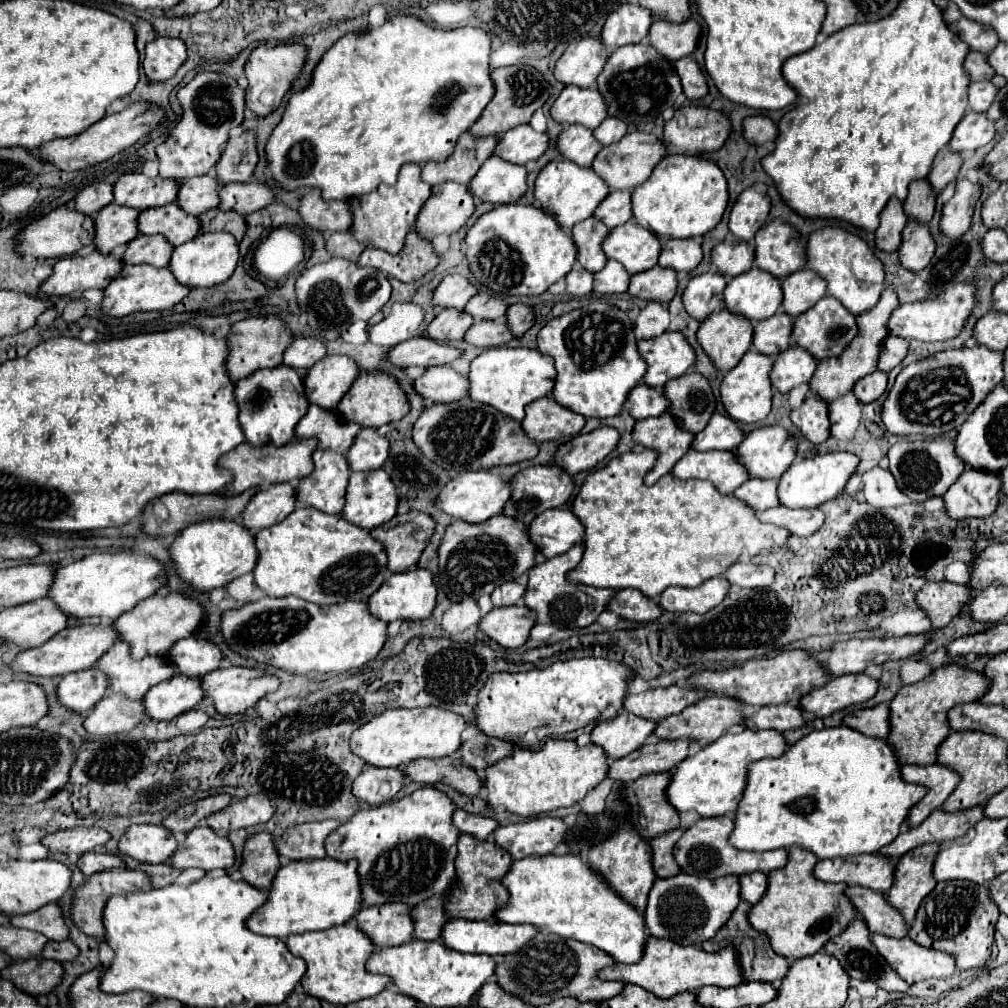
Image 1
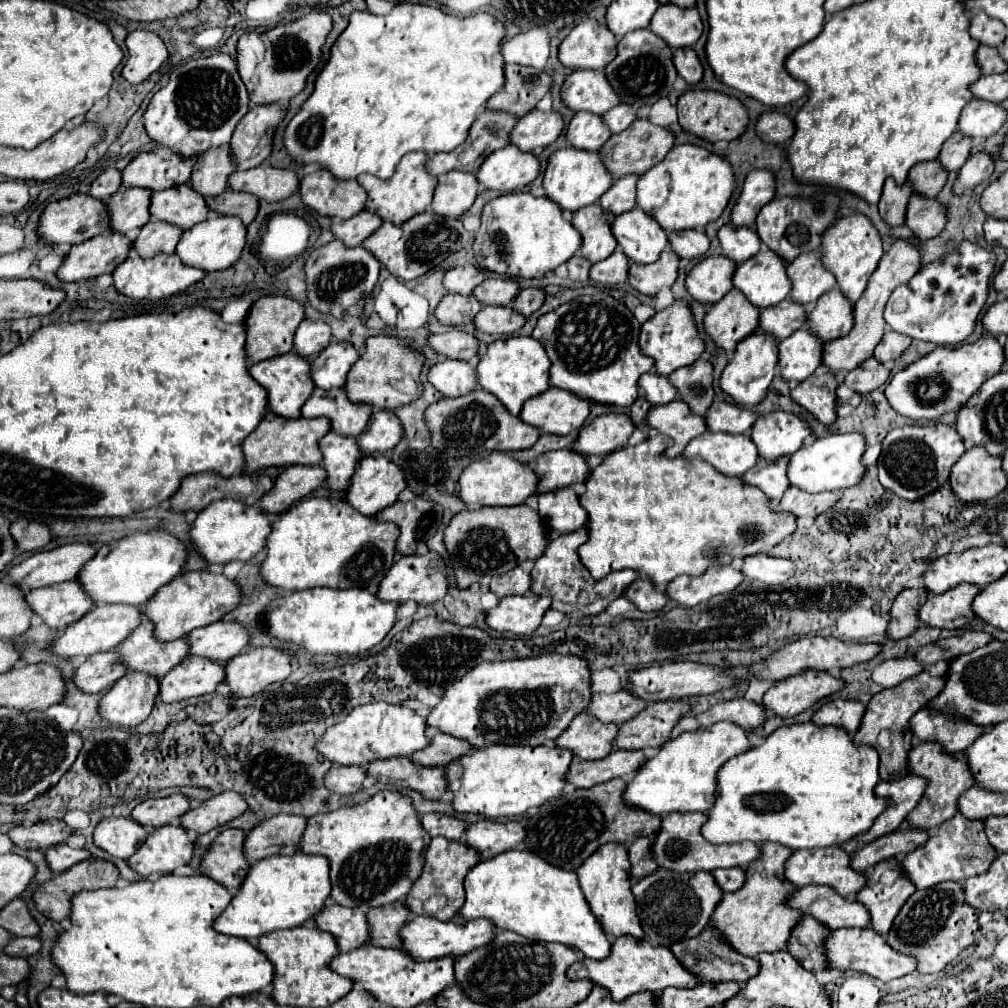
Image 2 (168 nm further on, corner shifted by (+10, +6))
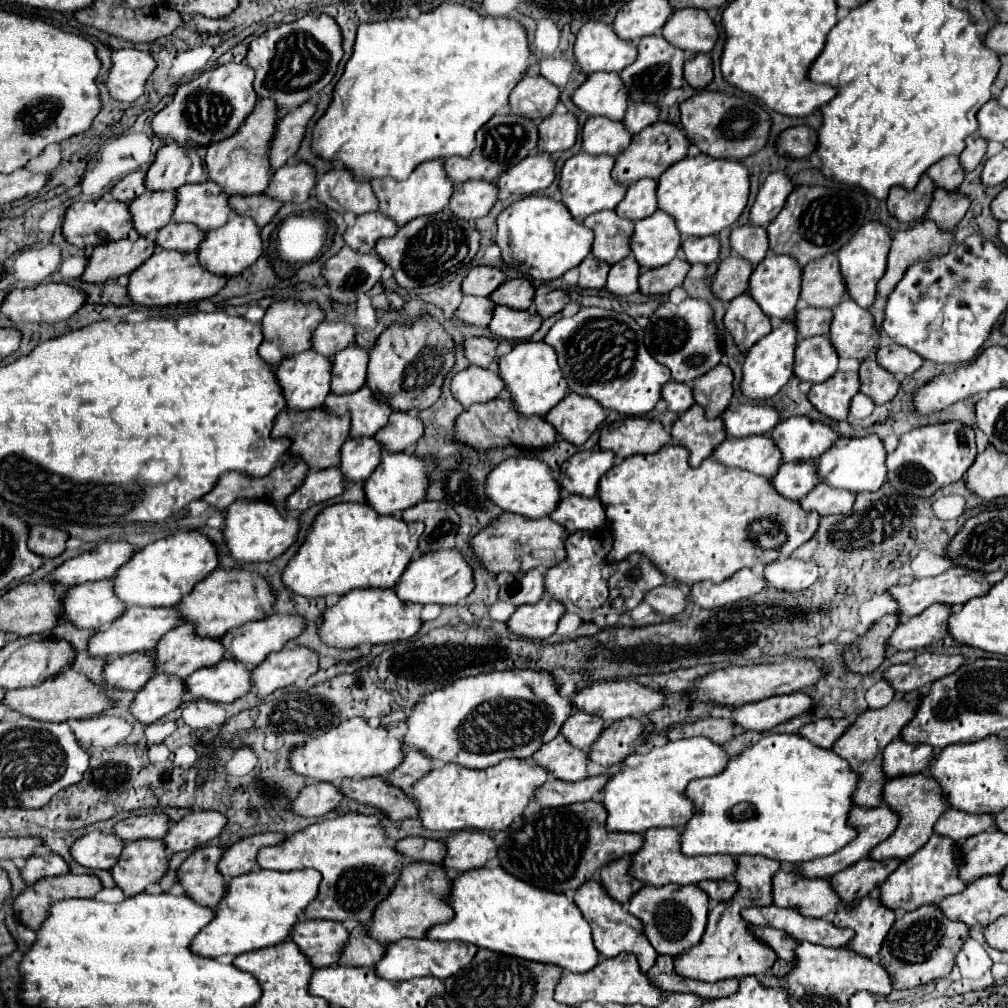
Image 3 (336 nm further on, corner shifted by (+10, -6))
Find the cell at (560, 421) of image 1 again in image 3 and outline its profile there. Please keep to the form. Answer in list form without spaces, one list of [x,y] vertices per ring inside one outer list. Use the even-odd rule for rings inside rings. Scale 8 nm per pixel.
[[[567,394],[551,412],[547,412],[545,420],[553,424],[561,440],[581,446],[605,420],[605,414],[603,408],[591,398]]]

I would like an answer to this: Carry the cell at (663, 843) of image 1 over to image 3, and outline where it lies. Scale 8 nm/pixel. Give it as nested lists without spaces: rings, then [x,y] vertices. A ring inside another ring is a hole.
[[[621,858],[621,860],[615,860],[613,864],[607,864],[605,868],[601,868],[601,874],[599,874],[605,890],[613,898],[617,898],[621,904],[627,904],[631,900],[631,896],[645,886],[641,880],[635,880],[629,874],[629,868],[631,868],[631,860]]]

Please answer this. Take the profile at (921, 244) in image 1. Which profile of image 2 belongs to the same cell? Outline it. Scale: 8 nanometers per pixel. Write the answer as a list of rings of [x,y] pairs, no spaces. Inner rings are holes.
[[[913,194],[907,206],[907,226],[919,242],[935,238],[947,224],[947,208],[935,198]]]

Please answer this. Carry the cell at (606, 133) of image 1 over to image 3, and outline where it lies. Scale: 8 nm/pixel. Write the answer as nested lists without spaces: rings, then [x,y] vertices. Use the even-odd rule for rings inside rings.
[[[629,104],[627,114],[623,118],[623,126],[629,134],[639,134],[645,126],[653,124],[657,120],[657,106],[655,104]]]

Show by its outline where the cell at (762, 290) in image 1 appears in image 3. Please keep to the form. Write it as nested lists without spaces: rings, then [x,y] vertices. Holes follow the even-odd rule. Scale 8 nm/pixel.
[[[771,252],[753,270],[749,278],[749,296],[769,318],[787,318],[795,312],[801,290],[801,268],[791,256],[773,256]]]

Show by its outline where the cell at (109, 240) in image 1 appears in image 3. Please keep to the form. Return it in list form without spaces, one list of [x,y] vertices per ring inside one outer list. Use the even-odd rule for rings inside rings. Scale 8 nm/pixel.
[[[145,190],[139,198],[129,202],[133,228],[139,236],[153,236],[157,230],[171,222],[173,192],[149,192]]]

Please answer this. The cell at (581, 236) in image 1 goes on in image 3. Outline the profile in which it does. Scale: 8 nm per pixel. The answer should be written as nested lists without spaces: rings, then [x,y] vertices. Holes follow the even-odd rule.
[[[603,210],[587,216],[583,226],[595,232],[595,242],[591,246],[593,258],[615,264],[629,256],[629,234],[633,232],[631,220],[619,218],[611,210]]]

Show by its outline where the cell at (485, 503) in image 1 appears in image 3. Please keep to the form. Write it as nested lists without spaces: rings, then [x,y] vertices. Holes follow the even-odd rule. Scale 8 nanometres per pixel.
[[[519,456],[519,458],[509,458],[497,464],[487,474],[485,494],[503,512],[521,514],[525,518],[543,518],[543,516],[549,516],[549,512],[553,512],[553,508],[557,506],[557,500],[561,498],[561,488],[551,468],[545,462],[537,458]]]

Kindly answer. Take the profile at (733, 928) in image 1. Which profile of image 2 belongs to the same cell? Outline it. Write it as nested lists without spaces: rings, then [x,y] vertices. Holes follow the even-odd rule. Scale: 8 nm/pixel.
[[[705,928],[701,932],[701,936],[693,938],[693,940],[671,944],[669,950],[699,980],[707,980],[707,982],[739,982],[739,984],[743,984],[743,982],[747,982],[749,978],[753,978],[757,974],[757,960],[741,956],[739,952],[735,952],[729,944],[725,944],[725,940],[713,928]]]

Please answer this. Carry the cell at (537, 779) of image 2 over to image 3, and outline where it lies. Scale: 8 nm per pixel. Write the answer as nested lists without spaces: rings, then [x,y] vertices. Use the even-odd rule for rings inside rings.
[[[509,758],[485,770],[473,770],[459,764],[439,764],[417,784],[411,796],[419,806],[419,818],[429,830],[507,830],[515,818],[523,816],[535,790],[549,778],[549,770],[533,760]]]

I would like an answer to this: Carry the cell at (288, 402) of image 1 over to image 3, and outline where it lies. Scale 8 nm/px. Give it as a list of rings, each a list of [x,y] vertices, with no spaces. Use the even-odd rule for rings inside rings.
[[[305,350],[297,356],[285,358],[277,370],[275,370],[277,382],[281,386],[281,392],[287,402],[287,412],[305,412],[305,410],[317,410],[323,406],[327,394],[329,394],[329,380],[331,380],[331,360],[319,356],[317,352]]]

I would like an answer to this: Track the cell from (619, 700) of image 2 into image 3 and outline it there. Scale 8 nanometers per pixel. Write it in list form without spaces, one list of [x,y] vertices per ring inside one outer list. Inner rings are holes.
[[[577,710],[561,728],[561,734],[577,748],[589,752],[597,742],[597,736],[605,730],[605,722],[599,716]]]

